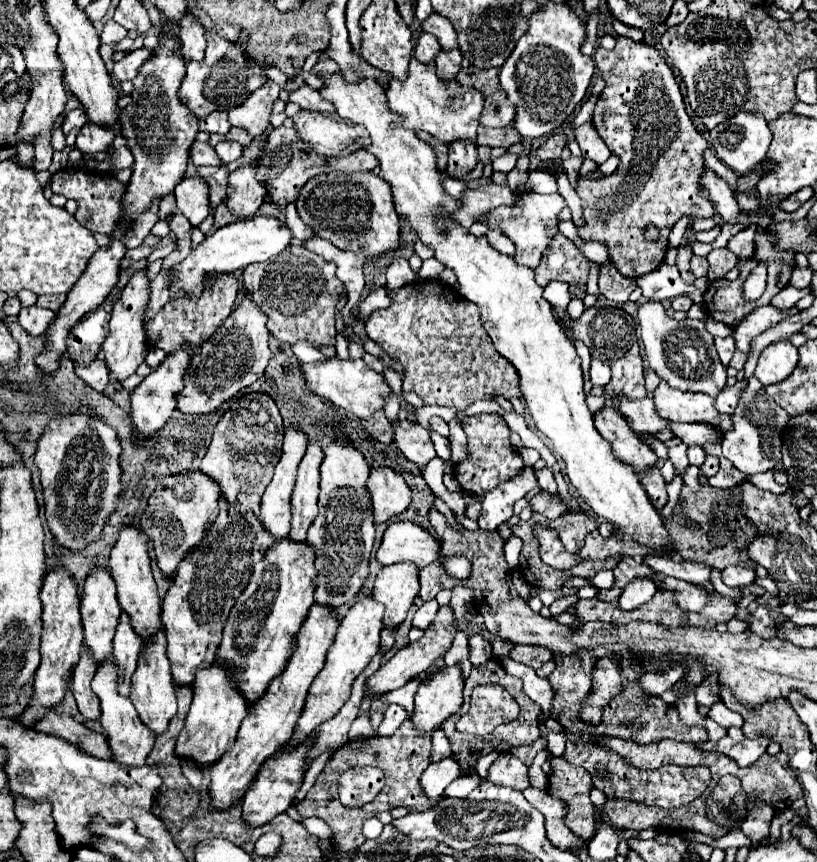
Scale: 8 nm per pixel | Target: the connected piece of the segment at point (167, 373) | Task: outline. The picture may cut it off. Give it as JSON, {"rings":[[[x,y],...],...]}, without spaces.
{"rings":[[[184,344],[184,348],[178,348],[176,352],[166,354],[166,358],[132,392],[132,412],[130,412],[130,416],[132,416],[132,422],[136,426],[138,442],[144,442],[156,430],[160,430],[168,422],[172,412],[176,410],[176,392],[180,392],[180,388],[184,388],[184,372],[188,370],[188,360],[192,360],[192,356],[198,350],[200,350],[200,346]]]}

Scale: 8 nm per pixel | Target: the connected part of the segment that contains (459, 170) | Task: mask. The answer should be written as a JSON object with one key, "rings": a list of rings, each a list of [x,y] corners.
{"rings":[[[452,142],[448,144],[450,152],[448,152],[448,176],[460,180],[464,176],[468,176],[476,164],[478,164],[478,152],[476,152],[476,146],[472,142]]]}

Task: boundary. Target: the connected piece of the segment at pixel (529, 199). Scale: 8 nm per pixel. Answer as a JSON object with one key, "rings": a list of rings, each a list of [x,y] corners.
{"rings":[[[518,192],[514,206],[498,206],[496,210],[480,216],[480,220],[488,222],[490,228],[500,228],[516,246],[516,262],[536,268],[544,250],[550,246],[552,238],[558,233],[558,212],[566,206],[558,192],[554,194],[534,194],[534,192]]]}

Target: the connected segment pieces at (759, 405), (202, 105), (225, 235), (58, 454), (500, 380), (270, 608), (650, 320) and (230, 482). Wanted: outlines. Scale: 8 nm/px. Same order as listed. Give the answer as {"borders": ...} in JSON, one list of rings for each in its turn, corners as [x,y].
{"borders":[[[[752,376],[746,390],[740,396],[740,404],[732,414],[732,430],[724,434],[722,454],[746,476],[756,472],[768,472],[780,466],[782,446],[784,446],[784,428],[788,428],[788,412],[776,404],[766,392],[764,386]]],[[[214,30],[206,32],[206,40],[208,40],[206,58],[202,62],[190,62],[186,66],[186,78],[182,80],[182,86],[178,92],[180,102],[184,102],[184,106],[192,110],[192,114],[196,114],[196,118],[202,118],[214,110],[230,110],[234,106],[240,106],[266,80],[264,74],[256,76],[246,66],[244,54],[234,42],[222,38]]],[[[252,216],[238,220],[234,224],[218,228],[212,236],[204,238],[188,258],[184,258],[180,264],[170,268],[170,280],[168,280],[168,292],[170,300],[176,296],[200,296],[204,292],[204,284],[212,280],[212,276],[220,274],[232,274],[252,262],[266,262],[270,256],[280,254],[292,240],[292,234],[284,222],[270,216]]],[[[88,412],[62,416],[60,420],[52,420],[48,428],[62,428],[44,430],[34,456],[40,468],[48,528],[58,544],[80,550],[100,538],[106,518],[116,510],[116,498],[122,490],[118,466],[120,440],[104,420]]],[[[436,278],[414,280],[412,284],[394,290],[390,296],[392,306],[370,314],[366,332],[394,362],[404,368],[404,392],[418,394],[424,404],[454,406],[460,412],[476,400],[496,400],[498,396],[506,400],[520,398],[520,376],[516,376],[516,368],[512,368],[512,364],[508,364],[508,360],[492,348],[492,340],[488,340],[488,332],[484,332],[476,304],[464,300],[452,286]]],[[[276,540],[262,562],[252,570],[252,580],[246,590],[236,600],[228,622],[224,626],[224,638],[216,652],[218,660],[228,666],[232,672],[234,684],[240,686],[246,700],[258,700],[270,680],[284,670],[292,646],[294,636],[300,630],[302,620],[306,618],[310,606],[314,604],[316,590],[316,554],[308,542],[300,544],[298,540]]],[[[658,302],[640,304],[638,318],[648,364],[660,376],[660,380],[668,382],[676,390],[704,392],[712,398],[726,386],[726,368],[716,356],[712,336],[704,328],[704,320],[686,318],[682,322],[676,322],[674,318],[666,316],[664,306]]],[[[254,392],[236,398],[232,408],[228,408],[220,422],[214,426],[212,442],[206,456],[202,458],[200,470],[220,484],[222,494],[230,502],[232,514],[246,510],[258,514],[262,492],[268,486],[274,466],[282,454],[282,436],[282,416],[276,402],[266,392]]]]}

